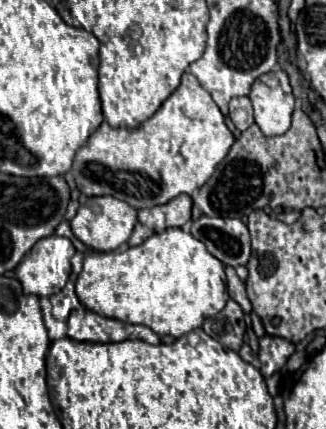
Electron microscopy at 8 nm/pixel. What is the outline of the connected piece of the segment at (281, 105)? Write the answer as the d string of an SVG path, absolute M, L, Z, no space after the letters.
M268 73L263 74L252 84L248 98L252 100L254 118L264 136L278 136L288 131L295 108L290 81L289 88L280 84L273 86Z

